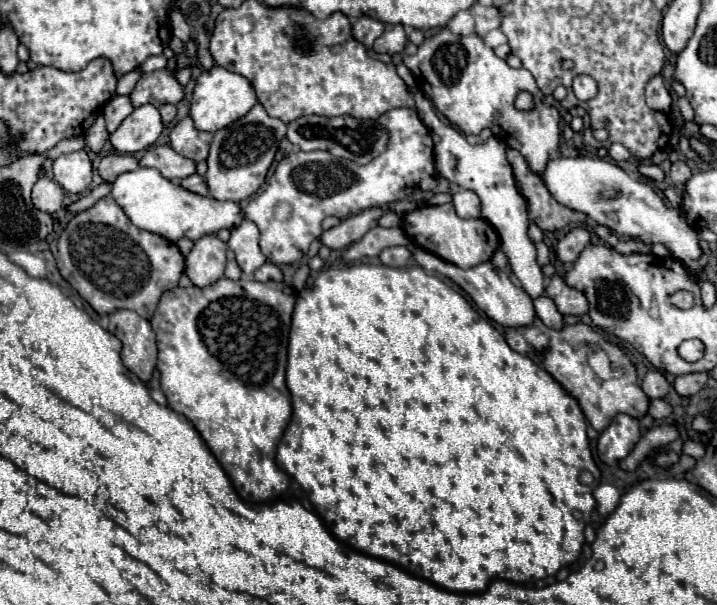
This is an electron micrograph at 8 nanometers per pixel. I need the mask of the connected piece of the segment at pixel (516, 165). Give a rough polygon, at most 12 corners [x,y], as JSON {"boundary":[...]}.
{"boundary":[[508,150],[520,192],[532,206],[530,218],[556,232],[586,224],[552,198],[544,180],[518,150]]}

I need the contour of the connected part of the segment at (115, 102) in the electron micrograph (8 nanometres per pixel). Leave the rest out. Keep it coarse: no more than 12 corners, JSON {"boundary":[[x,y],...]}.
{"boundary":[[112,96],[104,104],[108,132],[116,132],[132,112],[130,96]]}

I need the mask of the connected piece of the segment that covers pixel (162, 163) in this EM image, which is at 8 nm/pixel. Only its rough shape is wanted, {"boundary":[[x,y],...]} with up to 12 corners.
{"boundary":[[170,146],[146,150],[140,166],[160,170],[168,180],[196,172],[196,162]]}

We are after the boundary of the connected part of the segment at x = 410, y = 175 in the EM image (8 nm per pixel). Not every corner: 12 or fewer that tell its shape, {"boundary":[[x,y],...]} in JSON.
{"boundary":[[412,108],[378,118],[368,164],[290,152],[242,210],[274,264],[322,220],[428,200],[434,144]]}

